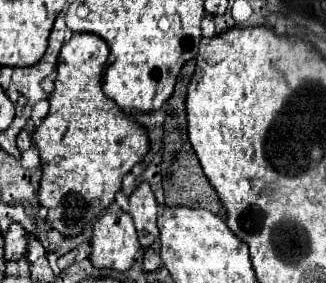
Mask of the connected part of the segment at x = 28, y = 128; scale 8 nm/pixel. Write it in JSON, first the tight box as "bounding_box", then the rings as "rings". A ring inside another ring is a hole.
{"bounding_box":[18,120,36,152],"rings":[[[28,120],[26,122],[26,126],[22,128],[22,132],[18,134],[18,148],[24,152],[24,150],[28,150],[30,146],[32,146],[32,134],[34,134],[34,130],[36,130],[36,126],[34,126],[34,122],[32,120]]]}

